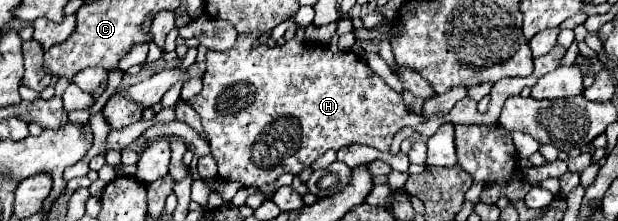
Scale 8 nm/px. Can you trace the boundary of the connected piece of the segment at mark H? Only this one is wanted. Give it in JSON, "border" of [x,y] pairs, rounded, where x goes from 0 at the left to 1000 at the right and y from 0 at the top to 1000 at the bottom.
{"border":[[[383,158],[383,186],[367,231],[335,231],[335,321],[328,339],[328,403],[322,430],[303,457],[322,529],[335,602],[335,638],[341,665],[341,701],[354,747],[354,801],[361,819],[387,819],[393,846],[422,846],[442,828],[458,783],[487,783],[500,756],[513,710],[519,710],[532,674],[552,674],[558,656],[597,656],[613,683],[629,683],[636,611],[649,575],[665,575],[675,602],[697,620],[717,557],[785,561],[799,566],[807,552],[817,452],[840,430],[846,394],[862,394],[862,376],[898,312],[908,285],[914,231],[898,213],[888,249],[866,267],[866,321],[856,348],[811,357],[801,376],[793,416],[793,561],[790,511],[775,511],[772,466],[762,439],[746,448],[733,502],[723,520],[701,520],[697,538],[684,538],[684,520],[659,502],[649,430],[633,403],[607,321],[594,303],[594,285],[578,258],[571,231],[539,240],[529,204],[497,195],[468,176],[461,204],[435,213],[419,195],[419,158]]]}

